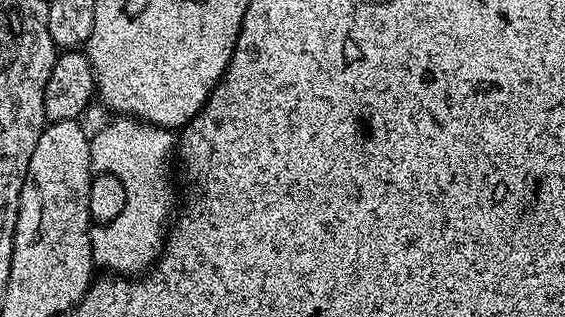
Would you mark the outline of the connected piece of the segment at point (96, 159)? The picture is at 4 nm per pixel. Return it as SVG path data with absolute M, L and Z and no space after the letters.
M119 114L114 119L91 136L91 166L96 173L119 179L123 187L123 209L117 218L92 227L91 253L96 269L104 268L107 271L104 273L119 278L135 278L146 273L163 251L165 225L173 216L171 156L173 160L177 136L172 129L146 124L134 116Z

